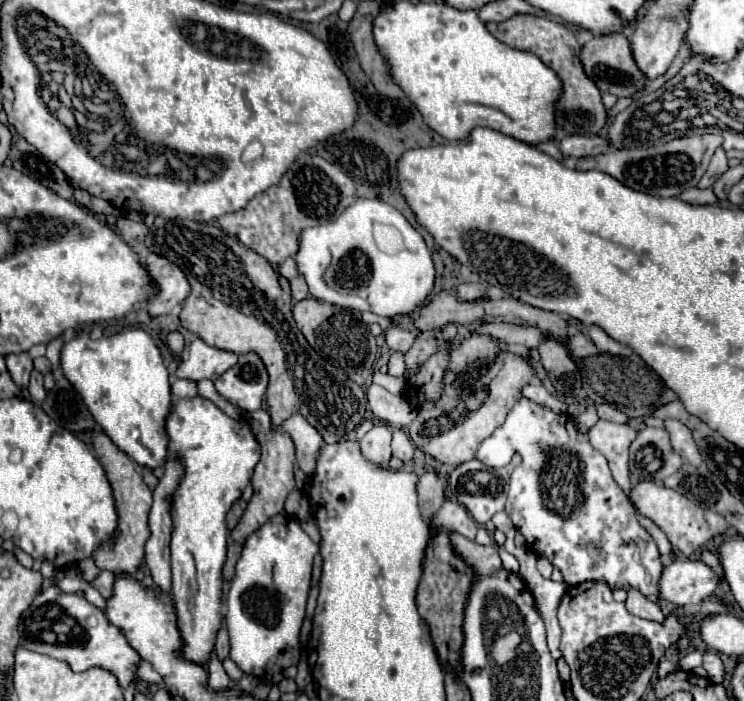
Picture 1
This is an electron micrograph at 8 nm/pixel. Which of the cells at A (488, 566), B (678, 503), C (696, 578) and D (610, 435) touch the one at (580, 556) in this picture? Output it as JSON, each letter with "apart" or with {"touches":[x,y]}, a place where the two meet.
{"A":"apart","B":{"touches":[632,504]},"C":{"touches":[658,582]},"D":{"touches":[608,466]}}

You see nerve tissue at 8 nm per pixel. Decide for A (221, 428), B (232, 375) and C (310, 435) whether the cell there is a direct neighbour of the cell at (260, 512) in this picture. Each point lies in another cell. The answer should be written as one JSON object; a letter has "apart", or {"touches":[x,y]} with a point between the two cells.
{"A":{"touches":[259,446]},"B":{"touches":[254,411]},"C":{"touches":[287,434]}}

